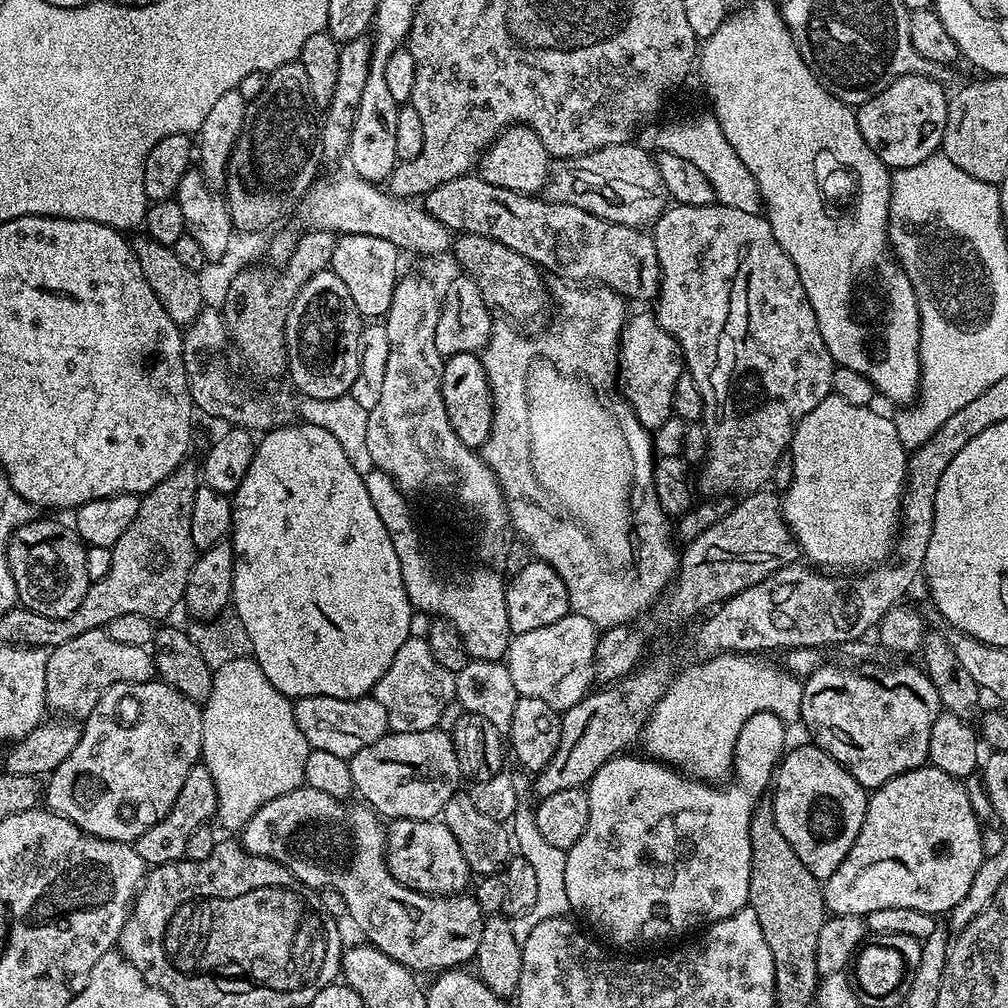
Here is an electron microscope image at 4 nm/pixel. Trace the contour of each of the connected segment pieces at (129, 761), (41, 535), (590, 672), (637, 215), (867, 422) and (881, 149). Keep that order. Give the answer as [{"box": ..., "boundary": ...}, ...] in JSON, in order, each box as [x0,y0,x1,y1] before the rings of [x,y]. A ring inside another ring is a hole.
[{"box":[74,678,201,842],"boundary":[[[159,678],[141,684],[115,684],[107,688],[94,710],[83,721],[78,746],[74,746],[74,750],[76,760],[80,760],[84,768],[92,768],[96,776],[104,776],[104,780],[112,784],[112,812],[116,812],[116,804],[120,804],[120,816],[132,816],[128,824],[112,824],[112,840],[134,842],[174,806],[178,790],[182,790],[182,782],[186,782],[186,774],[190,774],[192,767],[201,759],[201,705],[186,698],[186,694],[174,690]],[[127,696],[133,696],[140,703],[140,717],[133,724],[124,725],[116,721],[115,712],[120,700],[126,699]]]},{"box":[8,520,90,620],"boundary":[[[27,520],[18,526],[8,539],[8,565],[14,578],[16,599],[31,612],[46,618],[61,620],[82,603],[90,583],[86,574],[88,548],[75,527],[59,524],[56,520]]]},{"box":[506,614,598,714],"boundary":[[[569,614],[558,618],[558,622],[550,622],[550,626],[542,626],[538,630],[526,630],[526,634],[513,635],[508,644],[506,663],[510,670],[510,679],[514,682],[514,690],[526,698],[539,698],[554,706],[554,710],[563,714],[586,696],[596,680],[596,643],[598,629],[585,616]]]},{"box":[547,142,670,228],"boundary":[[[636,142],[615,144],[590,154],[557,159],[550,168],[547,199],[557,204],[578,206],[615,224],[631,228],[651,225],[669,207],[670,197],[653,153],[638,145]]]},{"box":[782,394,909,574],"boundary":[[[833,394],[822,398],[810,414],[802,417],[792,435],[792,481],[782,496],[782,515],[800,544],[801,553],[824,570],[843,570],[848,574],[871,570],[891,556],[898,539],[909,453],[898,438],[895,419],[874,409],[851,405]]]},{"box":[855,75,950,170],"boundary":[[[931,75],[903,76],[890,82],[882,94],[855,109],[858,130],[862,130],[866,146],[878,154],[889,170],[918,166],[918,162],[926,162],[926,158],[941,151],[950,96],[944,93],[938,81],[932,79]]]}]

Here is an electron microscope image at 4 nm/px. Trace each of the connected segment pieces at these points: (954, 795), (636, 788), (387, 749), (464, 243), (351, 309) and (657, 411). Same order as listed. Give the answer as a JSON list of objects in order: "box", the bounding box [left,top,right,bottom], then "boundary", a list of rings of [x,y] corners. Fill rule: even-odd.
[{"box":[823,766,986,918],"boundary":[[[925,766],[898,774],[894,778],[890,778],[890,782],[886,782],[881,788],[875,789],[869,795],[862,830],[858,834],[858,838],[854,838],[854,846],[850,846],[846,858],[842,858],[842,866],[838,866],[838,870],[834,870],[834,874],[830,874],[830,878],[823,881],[825,909],[834,916],[865,918],[874,910],[889,909],[890,907],[905,907],[933,914],[940,914],[940,912],[948,914],[954,906],[958,906],[962,902],[962,898],[966,898],[968,895],[974,876],[978,873],[978,868],[982,866],[986,857],[984,836],[980,833],[980,820],[976,817],[975,810],[972,809],[972,800],[968,797],[967,790],[960,784],[963,783],[957,777],[946,774],[937,768]]]},{"box":[566,712,786,948],"boundary":[[[759,712],[746,722],[746,726],[742,726],[736,743],[736,759],[732,762],[732,784],[726,788],[720,788],[724,786],[717,786],[712,782],[693,780],[691,776],[659,760],[645,758],[640,754],[619,754],[606,761],[586,785],[590,802],[590,822],[586,826],[586,834],[582,834],[582,838],[578,838],[578,842],[574,842],[574,846],[567,849],[566,898],[570,898],[571,911],[577,912],[575,915],[585,925],[592,924],[591,931],[609,945],[612,943],[616,948],[648,948],[651,944],[664,944],[667,940],[676,940],[679,936],[686,935],[691,928],[699,929],[701,926],[713,924],[715,920],[730,918],[730,914],[745,907],[750,890],[750,818],[763,797],[760,795],[773,783],[774,773],[786,751],[784,724],[785,721],[773,712]]]},{"box":[348,727,462,820],"boundary":[[[439,727],[417,732],[389,731],[378,742],[358,750],[348,760],[348,769],[355,795],[381,817],[392,820],[437,819],[462,784],[452,737]],[[399,756],[400,764],[396,764]]]},{"box":[455,232,548,322],"boundary":[[[466,232],[455,237],[455,252],[456,260],[460,263],[459,271],[470,277],[478,286],[478,290],[482,290],[482,298],[488,303],[489,309],[501,308],[502,311],[508,312],[509,317],[507,316],[507,319],[512,322],[532,320],[547,310],[548,292],[544,289],[543,278],[545,279],[545,277],[542,275],[541,269],[537,268],[531,260],[526,259],[522,254],[510,250],[510,246],[502,246],[502,242],[496,242],[494,238],[489,236],[479,236]]]},{"box":[286,270,362,398],"boundary":[[[331,270],[314,274],[294,298],[286,318],[287,375],[301,397],[338,398],[351,393],[360,365],[362,317],[342,278]]]},{"box":[618,311,685,430],"boundary":[[[651,311],[636,312],[627,317],[624,329],[620,331],[620,347],[618,349],[618,365],[620,364],[620,380],[624,383],[624,396],[632,407],[631,415],[643,428],[654,430],[666,422],[666,418],[674,415],[672,399],[674,386],[678,386],[678,378],[685,372],[684,355],[678,342],[657,322]]]}]

